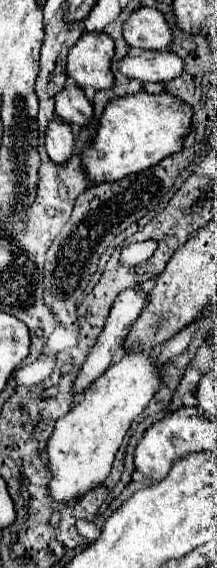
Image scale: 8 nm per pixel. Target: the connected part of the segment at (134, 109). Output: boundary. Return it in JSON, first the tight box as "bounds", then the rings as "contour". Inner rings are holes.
{"bounds":[84,90,192,184],"contour":[[[140,90],[124,98],[112,100],[100,118],[92,146],[84,152],[84,168],[94,184],[114,182],[132,172],[142,172],[156,166],[162,158],[182,150],[182,142],[192,128],[192,106],[184,100],[162,94],[148,94]]]}

